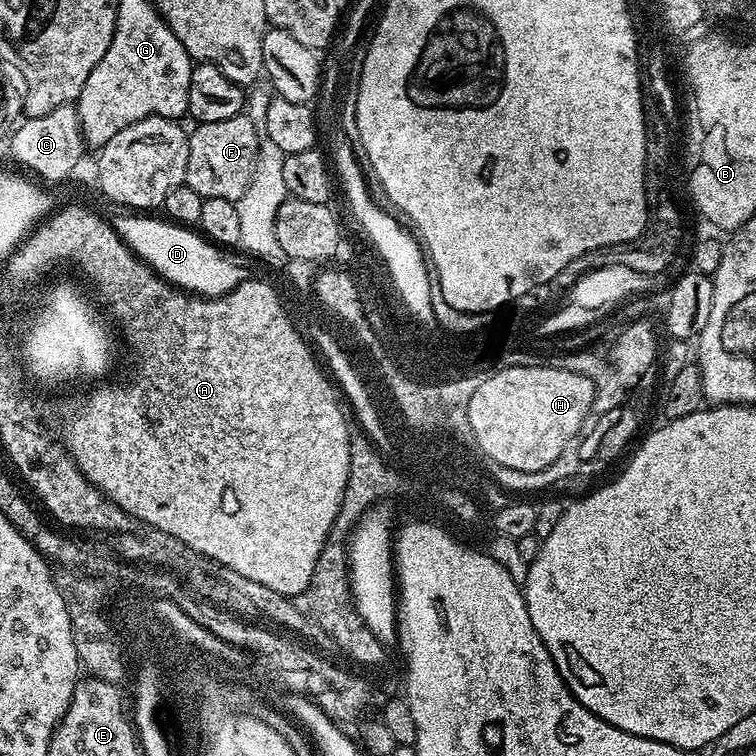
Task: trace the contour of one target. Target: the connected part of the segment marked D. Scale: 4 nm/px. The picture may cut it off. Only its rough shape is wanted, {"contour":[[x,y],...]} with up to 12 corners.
{"contour":[[113,218],[136,256],[181,291],[224,296],[252,272],[197,231]]}

